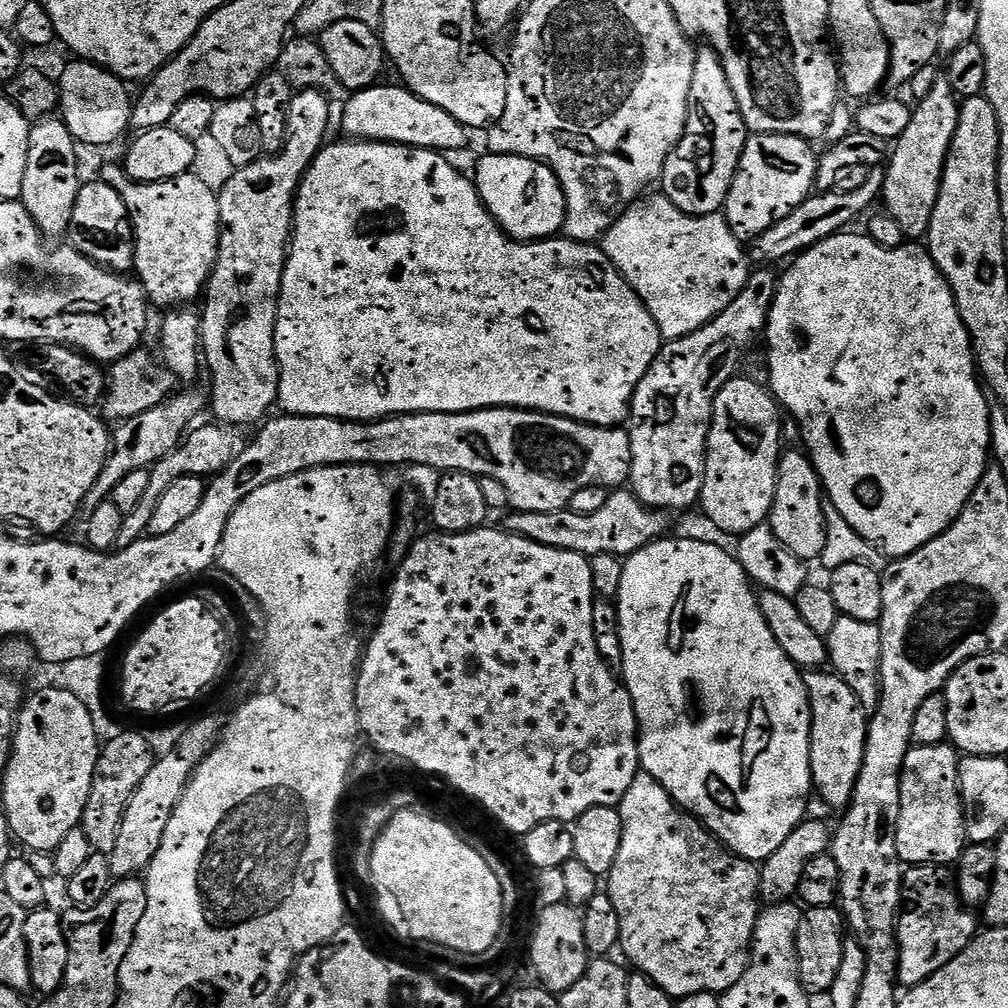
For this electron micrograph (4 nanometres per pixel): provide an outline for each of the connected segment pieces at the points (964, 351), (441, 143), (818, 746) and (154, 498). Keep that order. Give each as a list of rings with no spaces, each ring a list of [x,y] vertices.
[[[845,230],[799,253],[787,265],[789,268],[785,270],[784,276],[782,272],[779,277],[766,329],[767,383],[776,403],[787,415],[789,412],[796,419],[796,424],[804,435],[803,447],[820,475],[826,499],[834,502],[838,514],[842,514],[842,518],[846,518],[846,522],[850,522],[850,526],[858,530],[866,543],[873,544],[889,558],[899,558],[917,552],[923,544],[930,542],[935,536],[941,536],[959,518],[970,494],[974,494],[982,474],[989,468],[992,447],[992,420],[988,416],[990,400],[982,387],[972,351],[972,340],[960,317],[952,288],[941,274],[940,267],[932,261],[927,247],[915,248],[912,245],[915,243],[906,242],[900,248],[883,248],[866,234],[851,236],[850,233],[851,231]]]
[[[377,82],[371,88],[364,88],[361,92],[354,92],[343,101],[344,117],[340,124],[344,127],[343,135],[354,140],[371,140],[378,144],[405,144],[411,148],[430,148],[441,154],[453,154],[459,148],[468,144],[469,129],[459,124],[442,106],[434,106],[434,102],[426,102],[426,98],[418,98],[409,88],[397,86],[391,88],[385,82]]]
[[[808,670],[803,673],[804,685],[808,691],[808,701],[812,707],[812,737],[810,738],[810,770],[812,771],[812,787],[815,795],[821,796],[832,808],[847,809],[852,801],[852,791],[858,782],[858,774],[862,770],[862,758],[866,754],[866,738],[868,737],[869,713],[854,698],[854,690],[842,682],[832,670]]]
[[[201,423],[199,426],[193,427],[181,439],[173,452],[166,454],[156,464],[152,465],[150,483],[148,483],[146,494],[141,499],[139,506],[124,516],[122,530],[118,534],[118,542],[116,543],[117,549],[125,548],[144,539],[150,517],[154,515],[154,509],[158,507],[158,501],[162,499],[162,494],[166,494],[166,490],[170,490],[170,486],[174,486],[174,482],[178,482],[178,478],[186,478],[187,476],[211,478],[218,475],[232,461],[234,447],[232,448],[232,440],[228,437],[229,429],[219,423],[211,423],[204,425]]]

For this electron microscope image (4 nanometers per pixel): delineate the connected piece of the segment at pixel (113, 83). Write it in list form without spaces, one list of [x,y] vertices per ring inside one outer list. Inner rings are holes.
[[[77,59],[76,64],[68,64],[64,73],[58,76],[60,89],[59,111],[70,134],[77,145],[93,144],[100,148],[103,144],[112,144],[124,131],[129,131],[132,123],[133,97],[128,97],[129,85],[119,80],[107,68],[99,68],[86,60]]]

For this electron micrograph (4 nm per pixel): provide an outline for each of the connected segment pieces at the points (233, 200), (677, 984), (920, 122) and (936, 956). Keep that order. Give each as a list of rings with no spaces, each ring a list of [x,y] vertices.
[[[316,88],[293,91],[290,110],[286,110],[284,149],[278,154],[261,155],[253,164],[235,169],[233,176],[218,193],[220,241],[216,264],[208,277],[206,291],[202,296],[204,312],[202,311],[200,316],[200,343],[206,372],[208,368],[212,375],[210,412],[212,408],[213,414],[217,416],[213,417],[221,425],[259,425],[273,411],[272,404],[274,408],[277,403],[280,394],[280,367],[276,364],[274,330],[284,267],[294,235],[296,191],[300,188],[308,167],[329,139],[328,123],[332,120],[332,107],[333,101],[329,99],[326,91]]]
[[[643,770],[634,778],[634,782],[630,782],[630,790],[626,790],[626,794],[618,806],[618,811],[624,827],[622,846],[618,846],[618,858],[614,858],[614,866],[608,871],[606,891],[614,902],[614,910],[618,910],[618,918],[620,919],[619,947],[624,948],[629,962],[633,964],[631,967],[635,971],[644,973],[658,986],[662,986],[662,990],[666,990],[666,994],[670,994],[673,998],[699,992],[723,994],[730,991],[746,974],[752,950],[752,935],[756,929],[756,917],[762,911],[759,867],[753,861],[744,860],[735,852],[728,851],[695,816],[675,804],[670,798],[670,794],[666,794],[664,787],[654,778],[650,778]]]
[[[946,78],[937,79],[934,90],[930,90],[927,96],[923,97],[912,109],[910,126],[901,134],[900,139],[895,141],[894,147],[890,152],[890,159],[887,161],[885,174],[885,184],[882,193],[882,204],[886,207],[887,215],[893,216],[902,226],[905,237],[916,238],[912,236],[927,237],[930,218],[934,214],[934,206],[938,202],[938,190],[942,182],[944,173],[944,163],[948,157],[948,151],[952,145],[952,139],[958,127],[958,118],[960,117],[960,104],[957,100],[957,94],[952,89],[951,82]]]
[[[912,866],[907,869],[909,881],[924,880],[924,893],[920,896],[916,908],[901,915],[896,925],[896,945],[900,948],[900,970],[898,980],[905,989],[914,988],[926,982],[946,962],[950,962],[978,935],[976,920],[969,909],[961,904],[959,895],[951,879],[944,880],[939,867]]]

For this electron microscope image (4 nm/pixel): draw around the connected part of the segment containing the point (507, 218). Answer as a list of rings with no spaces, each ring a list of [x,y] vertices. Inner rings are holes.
[[[484,154],[476,164],[474,183],[480,201],[486,210],[500,223],[500,229],[517,242],[535,242],[555,237],[563,229],[564,219],[568,213],[566,198],[554,170],[543,160],[531,160],[525,156],[498,156]]]

